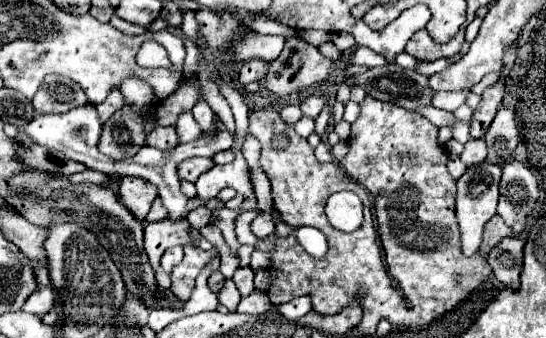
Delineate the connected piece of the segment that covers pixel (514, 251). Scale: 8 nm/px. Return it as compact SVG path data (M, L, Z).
M503 238L493 250L489 252L489 266L499 282L507 288L519 288L519 274L523 266L523 238Z

